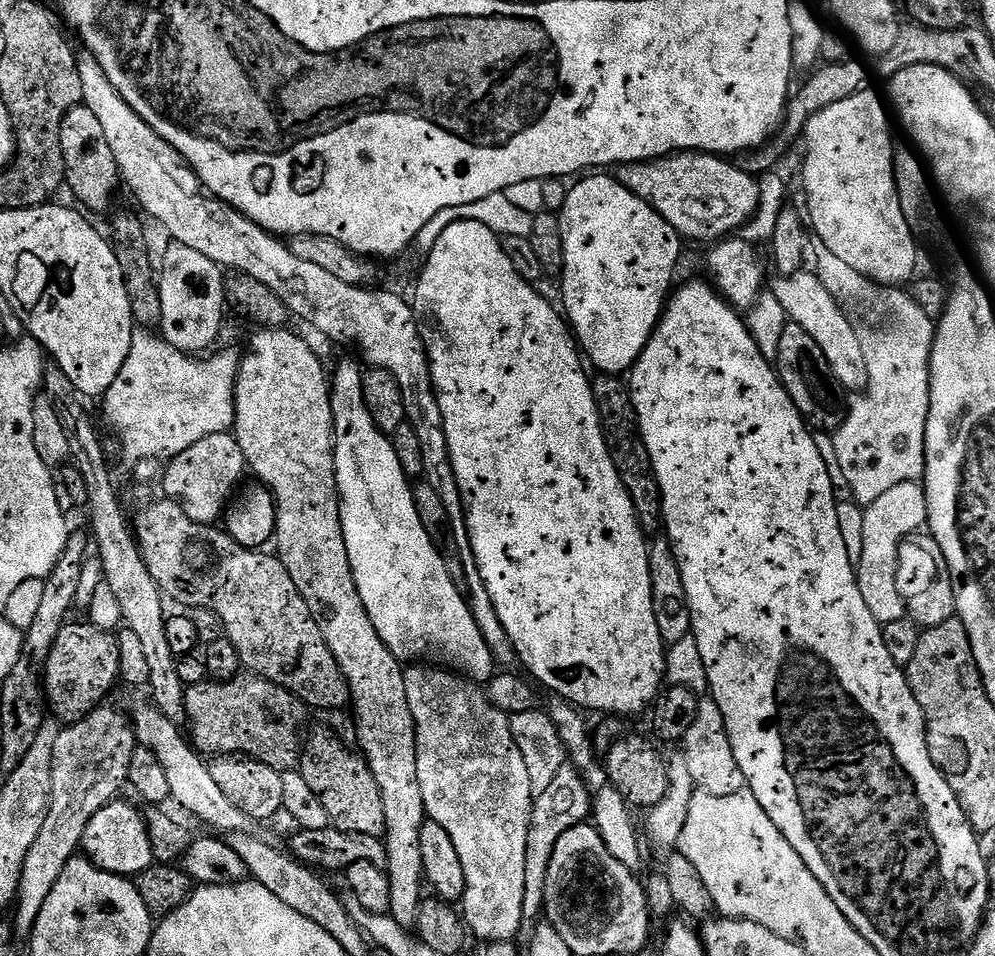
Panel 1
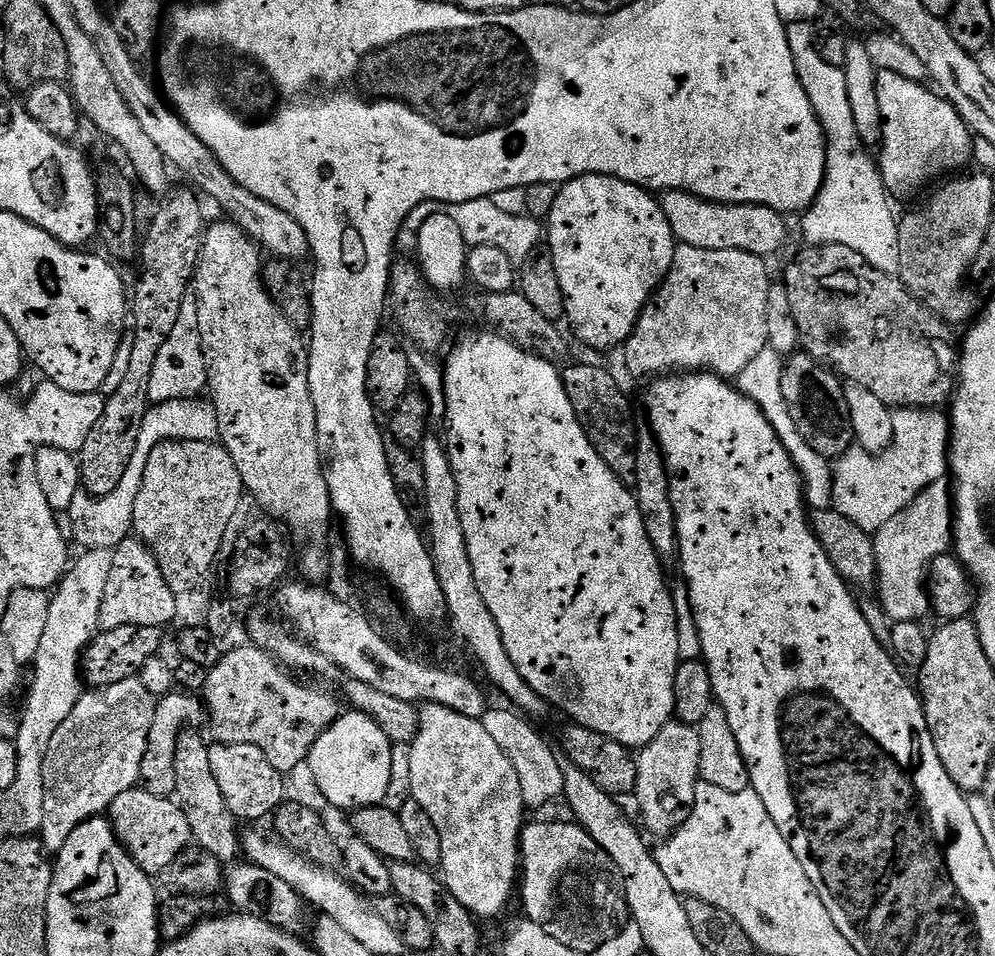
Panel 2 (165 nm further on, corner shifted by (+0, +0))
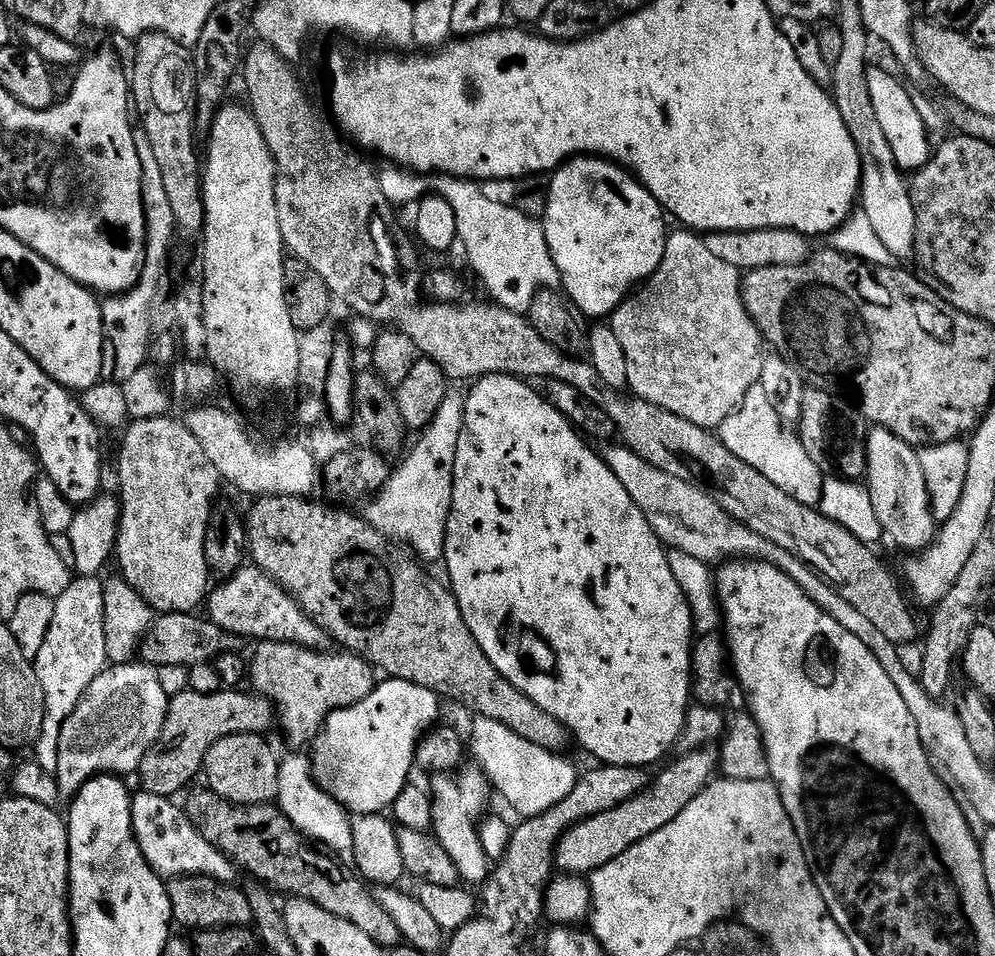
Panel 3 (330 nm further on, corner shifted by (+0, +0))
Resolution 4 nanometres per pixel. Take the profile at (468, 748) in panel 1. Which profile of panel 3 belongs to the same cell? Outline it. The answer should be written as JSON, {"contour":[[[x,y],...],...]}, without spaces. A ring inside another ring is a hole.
{"contour":[[[461,767],[459,770],[442,772],[431,777],[430,795],[433,804],[431,831],[436,840],[442,842],[446,854],[450,854],[454,866],[458,866],[461,881],[468,886],[473,886],[472,884],[480,886],[488,879],[490,871],[490,857],[486,854],[486,850],[482,850],[480,841],[480,821],[489,811],[488,799],[494,796],[494,789],[479,767],[471,767]]]}

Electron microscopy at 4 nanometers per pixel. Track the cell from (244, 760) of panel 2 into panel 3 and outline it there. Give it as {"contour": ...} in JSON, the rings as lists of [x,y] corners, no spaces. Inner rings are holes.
{"contour":[[[243,732],[214,742],[202,769],[207,787],[231,804],[272,804],[278,794],[281,757],[264,740],[263,735]]]}

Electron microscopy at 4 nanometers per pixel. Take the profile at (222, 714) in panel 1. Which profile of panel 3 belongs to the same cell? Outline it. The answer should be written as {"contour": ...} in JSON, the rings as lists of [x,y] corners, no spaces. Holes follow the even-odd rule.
{"contour":[[[269,640],[257,643],[255,648],[256,653],[250,656],[250,684],[271,702],[278,717],[278,728],[296,750],[315,741],[324,731],[330,714],[362,702],[378,683],[377,677],[372,677],[372,665],[347,650],[324,651]]]}

